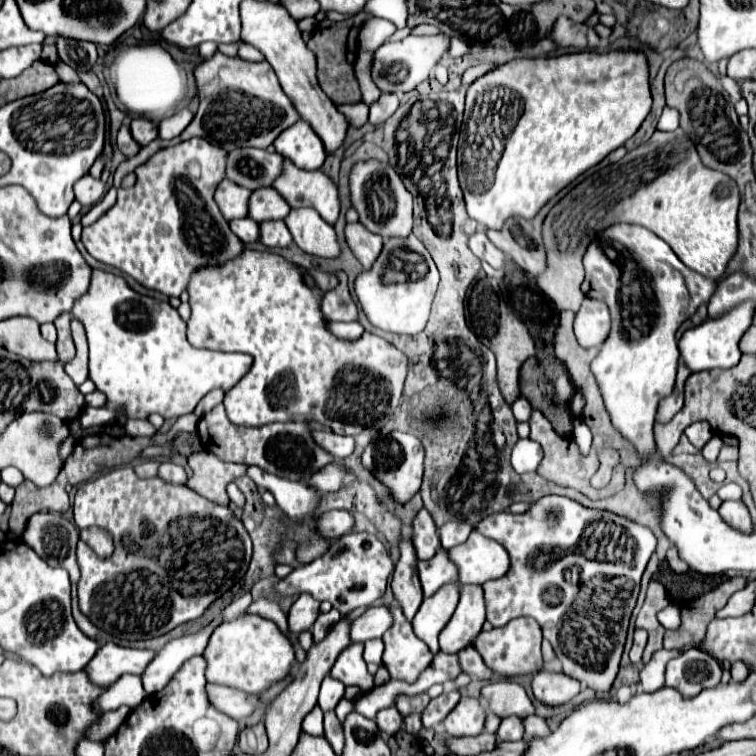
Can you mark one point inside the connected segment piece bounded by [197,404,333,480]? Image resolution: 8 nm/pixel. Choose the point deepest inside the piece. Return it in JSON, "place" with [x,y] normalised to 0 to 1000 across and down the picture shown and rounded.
{"place":[380,595]}

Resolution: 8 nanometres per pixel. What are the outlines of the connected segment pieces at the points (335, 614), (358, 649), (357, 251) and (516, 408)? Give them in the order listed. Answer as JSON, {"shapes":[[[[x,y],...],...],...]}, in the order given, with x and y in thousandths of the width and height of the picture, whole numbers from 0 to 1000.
{"shapes":[[[[438,804],[438,810],[433,810],[433,812],[422,812],[419,815],[419,820],[417,820],[417,825],[414,825],[414,847],[417,849],[422,849],[422,847],[427,847],[430,844],[430,839],[435,836],[435,831],[440,828],[440,825],[446,825],[451,820],[451,812],[448,812],[448,807],[443,807],[443,804]]],[[[462,852],[462,857],[456,857],[448,865],[443,881],[438,884],[438,894],[454,902],[456,907],[470,905],[480,915],[493,910],[493,894],[485,889],[485,881],[480,873],[480,852]]],[[[459,294],[456,296],[456,317],[464,328],[467,339],[478,347],[480,357],[488,357],[504,333],[504,312],[488,307],[480,296]]],[[[687,524],[687,526],[676,534],[676,542],[679,542],[681,556],[687,556],[687,558],[697,558],[697,556],[700,556],[700,548],[702,548],[702,534],[697,532],[697,526]]]]}

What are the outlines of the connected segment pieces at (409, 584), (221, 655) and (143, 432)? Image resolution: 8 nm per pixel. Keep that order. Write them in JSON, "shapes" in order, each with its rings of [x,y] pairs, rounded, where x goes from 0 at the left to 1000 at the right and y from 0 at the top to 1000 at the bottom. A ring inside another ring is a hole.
{"shapes":[[[[536,709],[530,714],[528,728],[530,728],[530,738],[522,746],[517,778],[520,778],[522,794],[528,796],[536,817],[546,820],[549,810],[554,807],[554,802],[560,796],[560,780],[557,780],[557,770],[552,762],[549,725],[546,725],[541,709]]],[[[324,812],[308,823],[295,823],[282,833],[276,857],[271,857],[269,870],[274,873],[274,902],[319,910],[327,918],[343,921],[361,902],[380,894],[382,881],[390,873],[390,860],[382,844],[366,831],[366,825],[348,815]]],[[[169,554],[165,560],[167,574],[173,578],[200,578],[208,569],[194,558],[194,554]]]]}

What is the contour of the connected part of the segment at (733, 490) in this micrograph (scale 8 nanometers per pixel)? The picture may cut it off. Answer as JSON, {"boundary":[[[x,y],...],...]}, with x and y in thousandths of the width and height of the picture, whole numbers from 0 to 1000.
{"boundary":[[[956,640],[951,648],[948,648],[948,653],[956,659],[956,661],[972,661],[975,656],[980,656],[980,643],[975,643],[975,640]]]}

